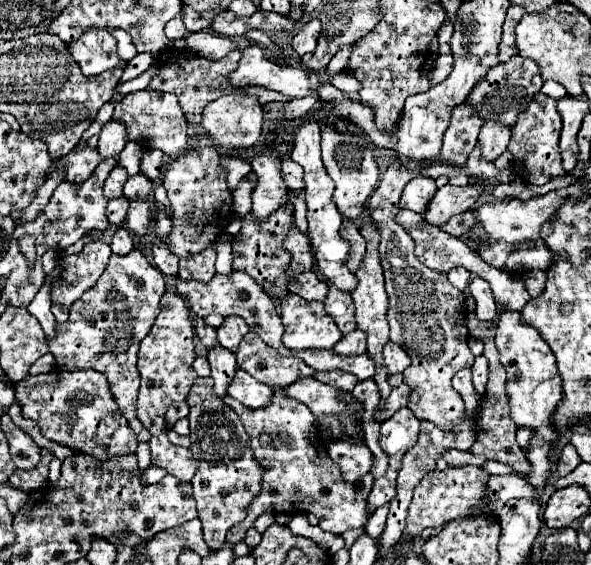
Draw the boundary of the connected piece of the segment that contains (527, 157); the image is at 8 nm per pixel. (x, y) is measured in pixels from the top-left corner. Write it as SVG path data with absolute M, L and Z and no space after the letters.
M539 92L535 100L531 102L531 106L527 106L527 110L521 114L517 124L513 126L511 142L509 142L509 150L515 156L513 170L521 174L525 182L541 186L565 174L561 164L561 154L559 154L559 132L561 132L561 116L557 114L555 100Z

